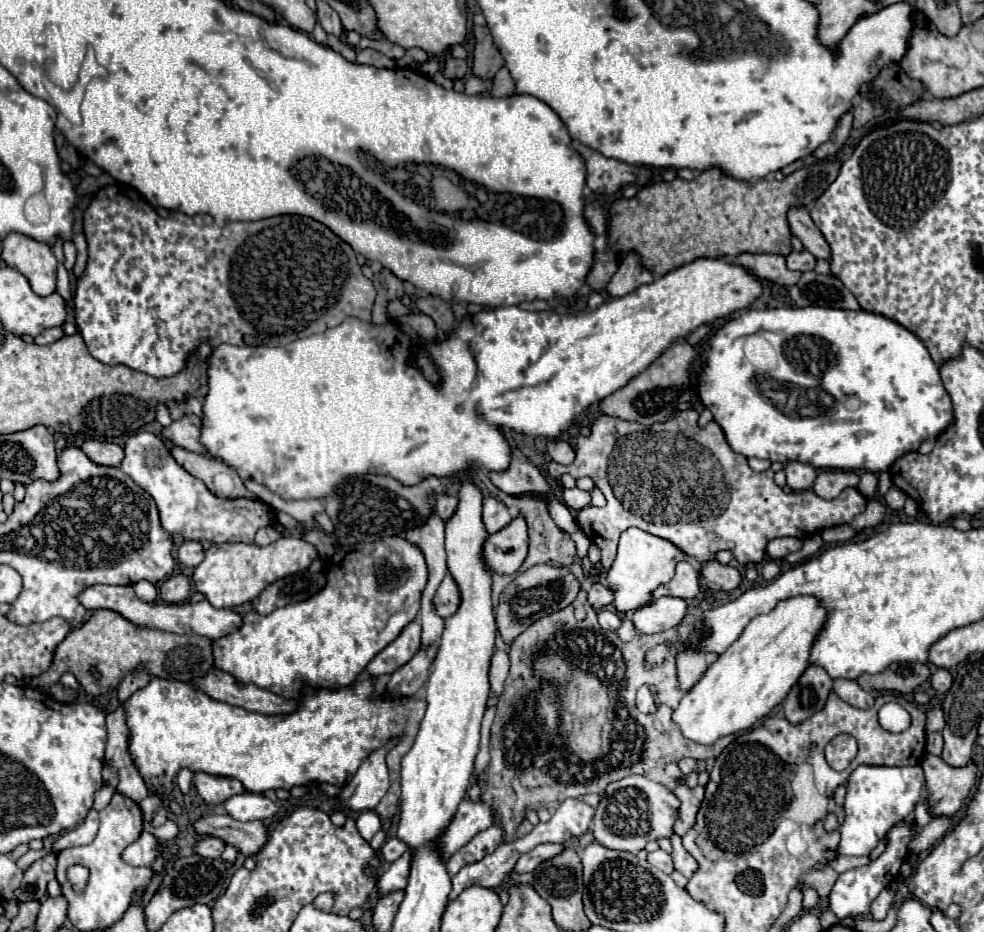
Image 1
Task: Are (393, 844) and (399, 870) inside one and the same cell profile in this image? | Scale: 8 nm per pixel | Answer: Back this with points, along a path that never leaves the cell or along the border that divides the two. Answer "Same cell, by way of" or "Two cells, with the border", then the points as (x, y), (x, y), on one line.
Two cells, with the border (384, 865), (397, 861), (405, 852), (408, 851)

